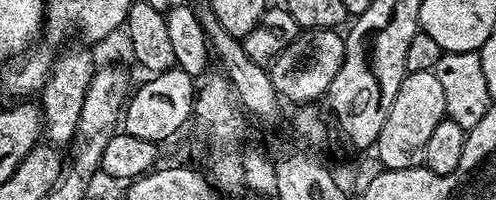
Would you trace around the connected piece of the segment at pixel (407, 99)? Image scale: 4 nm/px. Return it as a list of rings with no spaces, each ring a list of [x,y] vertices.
[[[434,70],[408,71],[401,81],[401,89],[397,89],[397,97],[393,97],[393,105],[389,105],[389,117],[385,117],[385,125],[381,125],[381,133],[373,148],[381,167],[396,171],[424,166],[427,157],[425,145],[429,145],[433,129],[437,129],[437,125],[445,116],[445,92]]]

